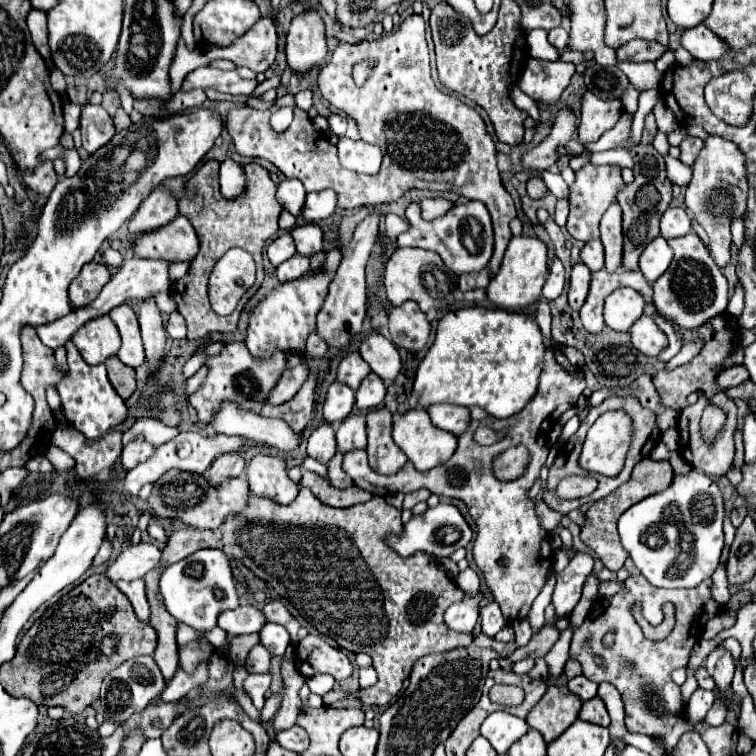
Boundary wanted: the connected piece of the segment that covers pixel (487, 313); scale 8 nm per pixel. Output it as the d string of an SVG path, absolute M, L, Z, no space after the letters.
M459 308L447 312L439 320L435 342L431 344L427 356L417 368L413 392L419 396L419 404L423 408L431 404L449 402L467 408L479 406L495 418L509 418L521 412L527 406L527 402L531 402L531 398L535 396L535 390L539 388L539 376L543 372L543 360L543 336L533 316L525 312L509 312L503 308Z

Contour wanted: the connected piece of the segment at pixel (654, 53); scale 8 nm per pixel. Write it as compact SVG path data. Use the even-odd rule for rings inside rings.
M631 40L617 48L617 58L627 60L627 62L655 62L667 52L667 46L659 42L647 42L647 40Z

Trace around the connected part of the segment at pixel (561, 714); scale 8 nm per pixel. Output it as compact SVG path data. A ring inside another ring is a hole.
M553 684L529 712L527 724L541 732L545 742L553 742L577 720L581 704L579 696L571 694L567 686Z

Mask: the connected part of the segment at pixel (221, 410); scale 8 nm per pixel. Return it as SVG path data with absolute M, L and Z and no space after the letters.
M231 402L219 404L209 424L215 430L215 434L243 436L253 442L279 448L283 452L295 450L301 442L301 434L295 434L283 420L263 418L257 412L245 412L243 408Z

